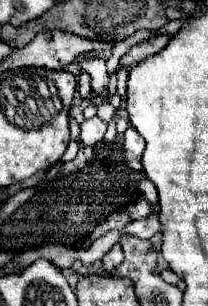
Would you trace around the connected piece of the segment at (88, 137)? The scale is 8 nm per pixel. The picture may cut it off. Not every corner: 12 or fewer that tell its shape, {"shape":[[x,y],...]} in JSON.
{"shape":[[93,116],[81,124],[81,142],[95,146],[103,140],[107,122]]}

